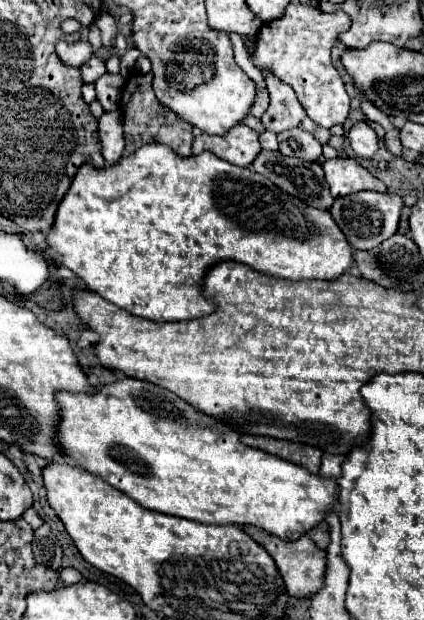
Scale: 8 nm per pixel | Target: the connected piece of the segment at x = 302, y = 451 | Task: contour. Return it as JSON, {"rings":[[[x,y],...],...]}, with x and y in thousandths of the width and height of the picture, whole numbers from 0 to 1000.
{"rings":[[[571,702],[566,711],[590,721],[608,721],[637,734],[651,734],[651,737],[665,737],[698,750],[712,750],[736,763],[755,760],[759,727],[745,721],[698,715],[698,711],[660,711],[660,708],[642,708],[642,705],[599,705],[599,702]]]}

